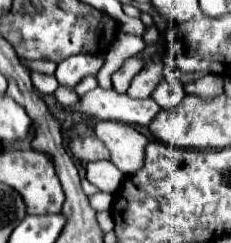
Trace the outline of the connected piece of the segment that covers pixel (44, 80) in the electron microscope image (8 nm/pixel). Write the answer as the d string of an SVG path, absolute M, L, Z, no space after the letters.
M31 73L31 79L33 79L33 87L39 91L39 93L53 93L57 89L57 79L53 75L43 75L43 73Z

